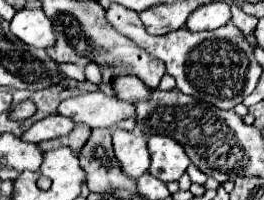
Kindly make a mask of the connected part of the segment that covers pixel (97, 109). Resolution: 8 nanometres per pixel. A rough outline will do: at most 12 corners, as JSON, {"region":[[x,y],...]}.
{"region":[[97,90],[57,112],[91,128],[135,116],[135,106]]}

